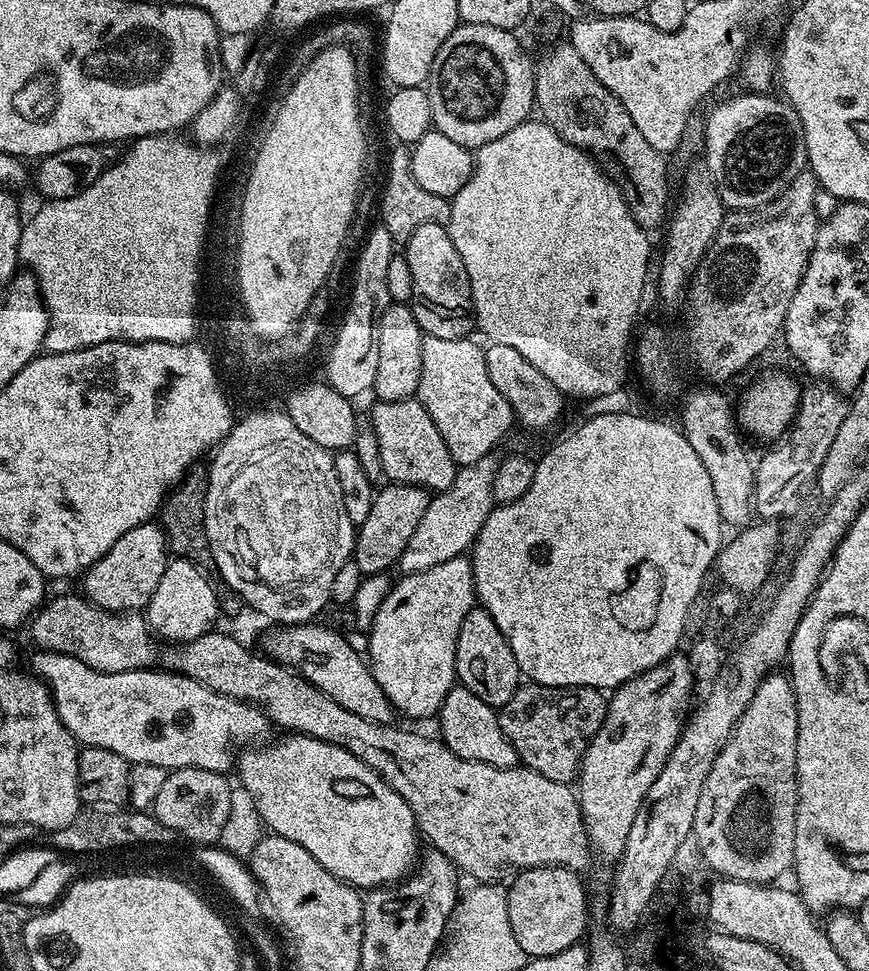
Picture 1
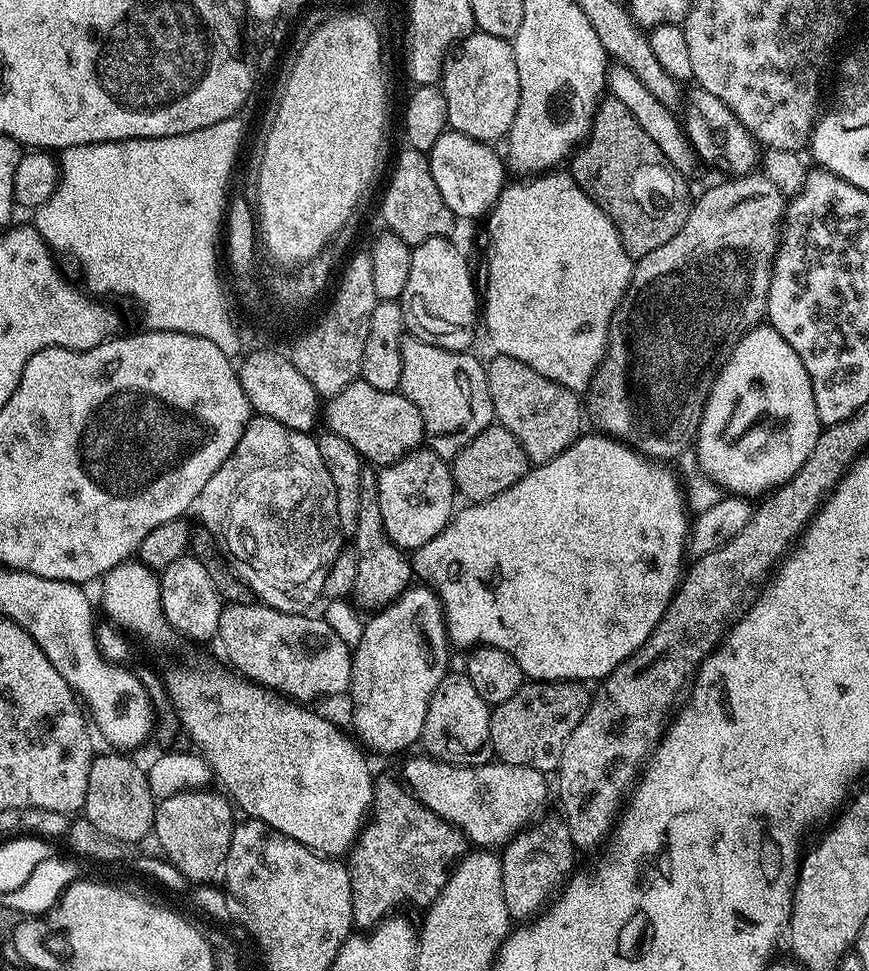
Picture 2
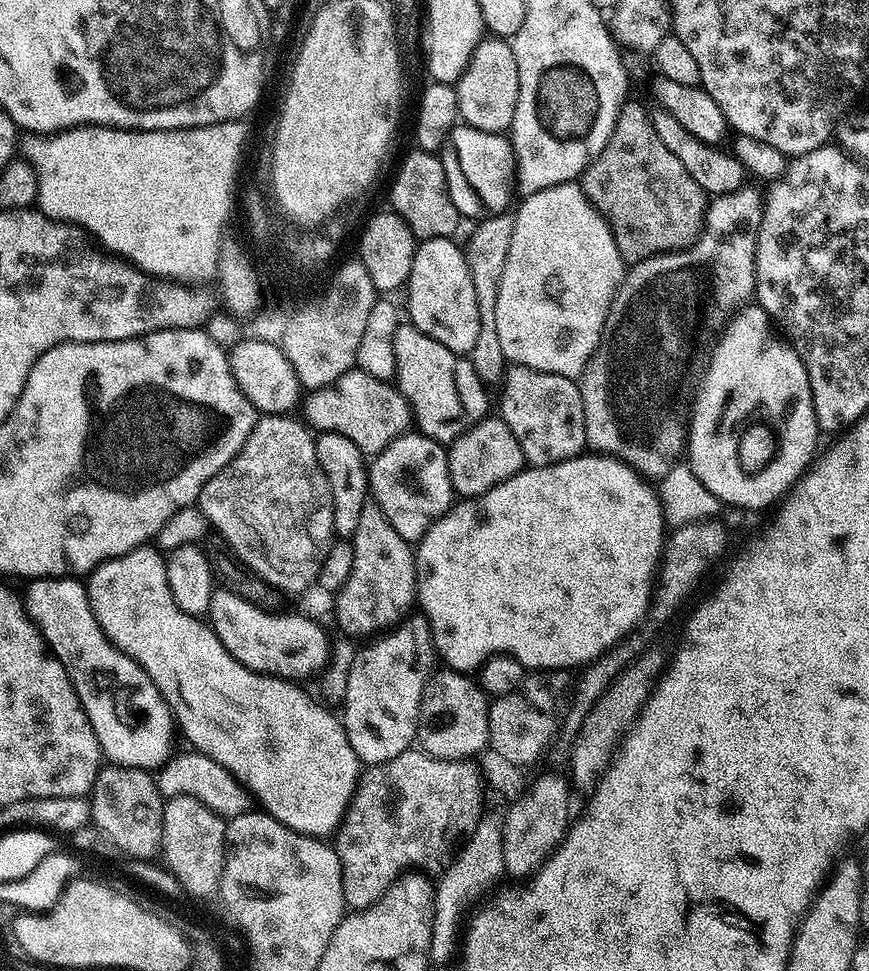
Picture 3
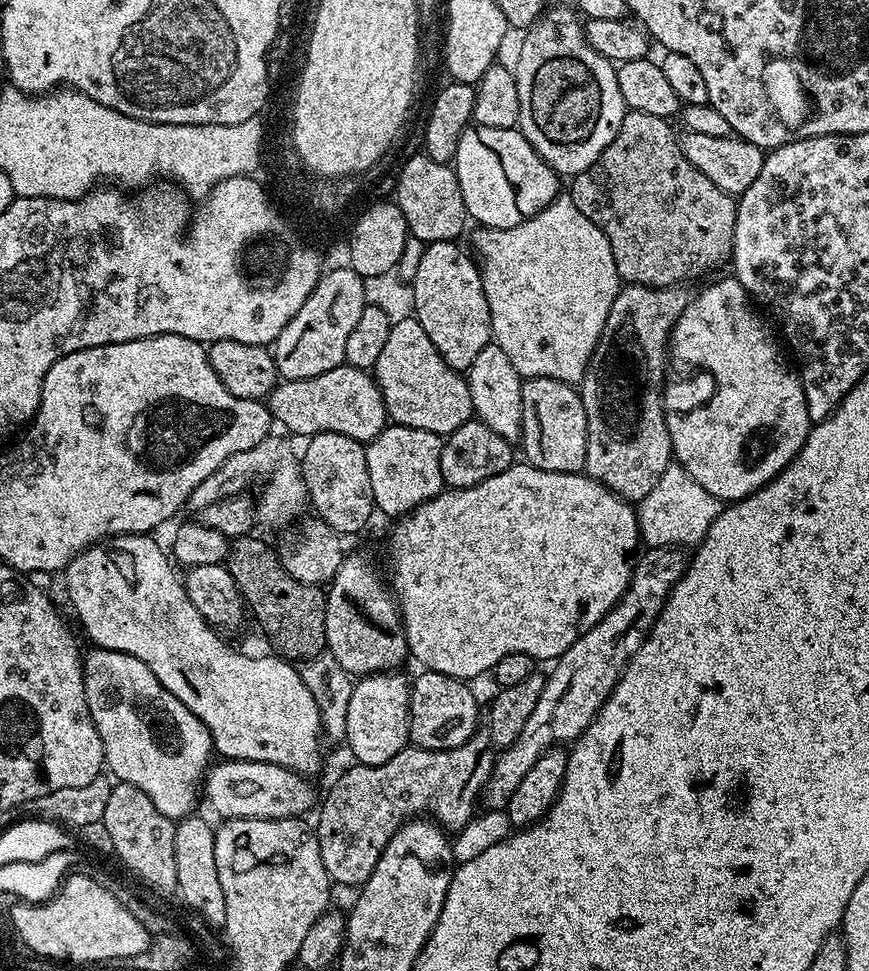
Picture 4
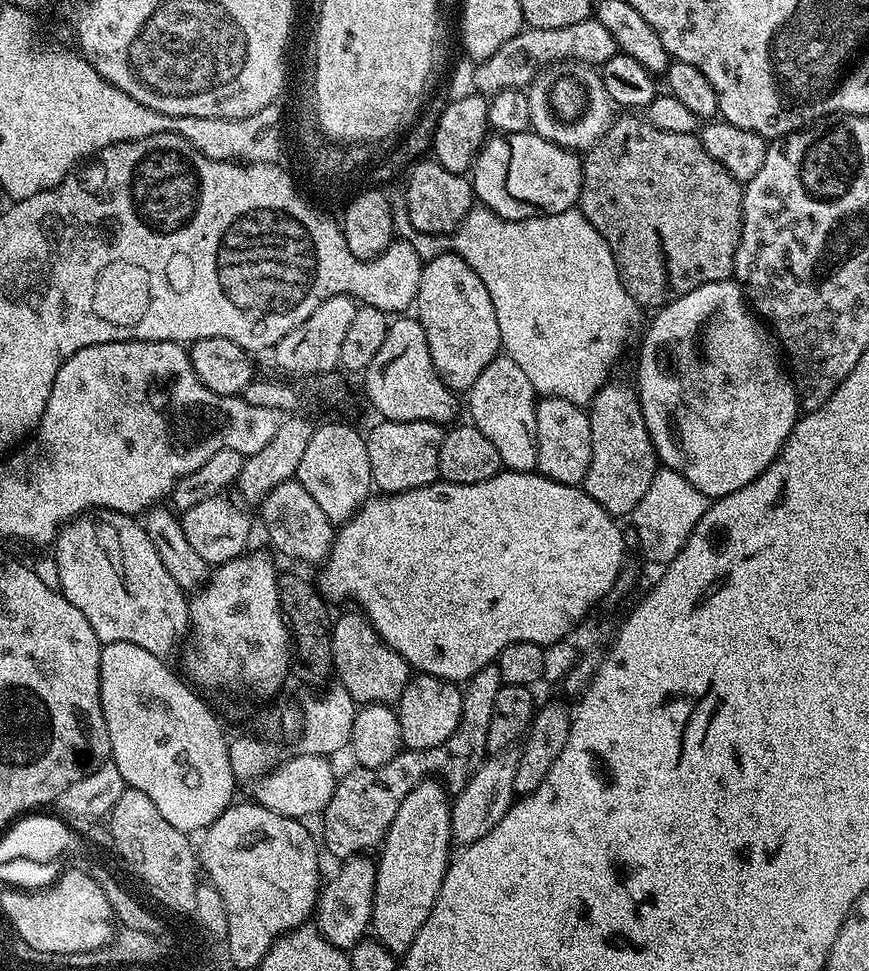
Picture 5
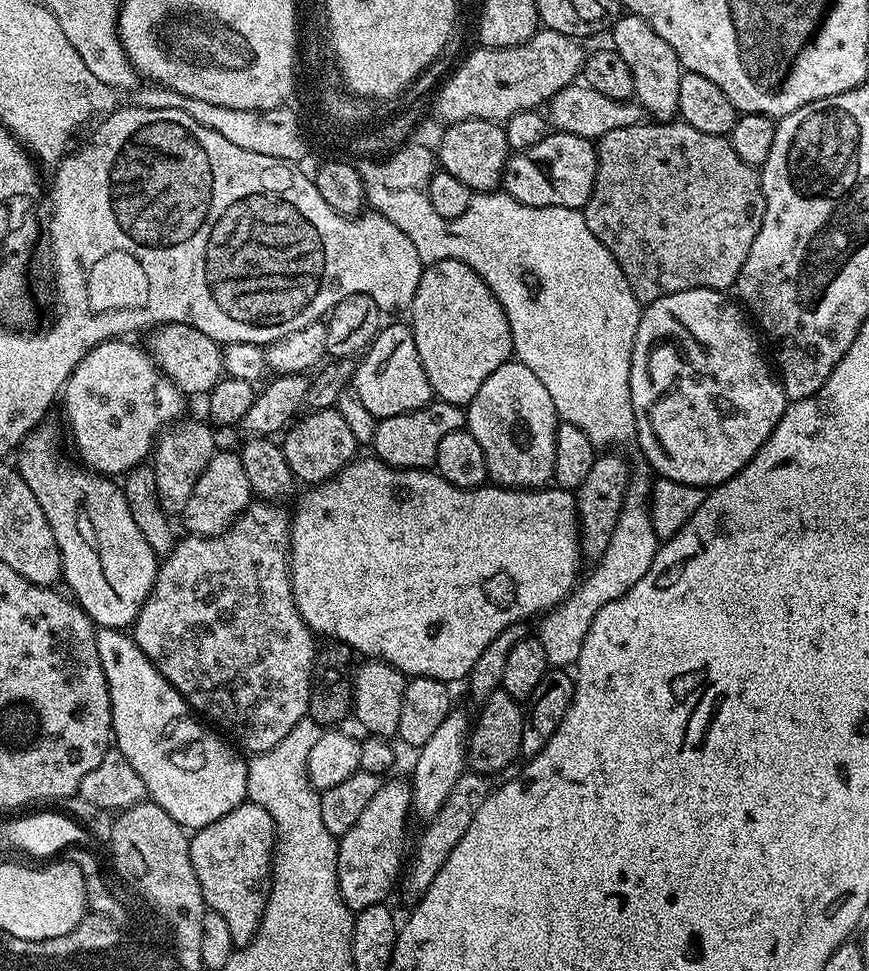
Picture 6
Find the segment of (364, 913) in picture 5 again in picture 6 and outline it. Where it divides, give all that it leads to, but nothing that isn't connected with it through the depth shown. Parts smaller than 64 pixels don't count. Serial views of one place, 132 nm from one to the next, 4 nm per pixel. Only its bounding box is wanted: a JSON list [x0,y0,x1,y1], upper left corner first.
[338,779,412,913]

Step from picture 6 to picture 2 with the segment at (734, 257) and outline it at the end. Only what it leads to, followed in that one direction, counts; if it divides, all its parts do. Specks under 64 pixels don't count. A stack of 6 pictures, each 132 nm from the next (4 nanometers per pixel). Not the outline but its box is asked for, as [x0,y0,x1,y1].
[570,94,690,256]

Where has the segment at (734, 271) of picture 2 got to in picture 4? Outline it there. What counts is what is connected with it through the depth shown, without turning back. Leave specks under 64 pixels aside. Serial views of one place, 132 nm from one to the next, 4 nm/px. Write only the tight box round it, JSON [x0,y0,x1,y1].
[578,284,690,502]

